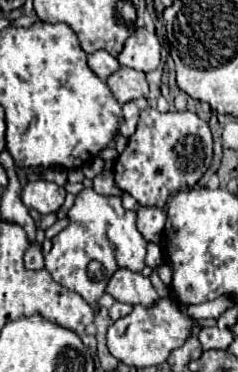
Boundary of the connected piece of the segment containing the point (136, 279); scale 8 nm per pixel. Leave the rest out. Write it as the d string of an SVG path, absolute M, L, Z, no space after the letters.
M119 269L113 273L107 285L107 293L117 301L129 305L153 305L159 301L159 295L153 289L149 277L143 277L141 273L133 273L129 269Z

